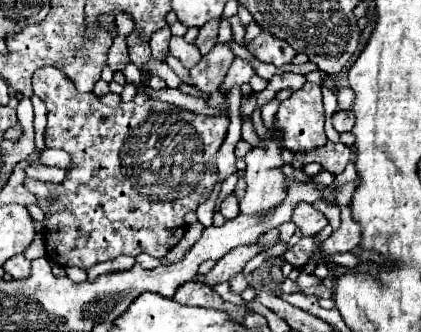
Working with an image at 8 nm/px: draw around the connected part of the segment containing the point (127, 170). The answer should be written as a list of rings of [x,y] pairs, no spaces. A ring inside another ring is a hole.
[[[42,66],[36,70],[34,96],[38,96],[48,108],[46,148],[60,148],[70,154],[70,168],[62,184],[58,184],[58,198],[50,202],[42,212],[46,214],[46,256],[58,266],[78,266],[88,270],[90,266],[116,256],[138,256],[142,252],[162,258],[172,250],[186,232],[184,214],[194,212],[208,200],[218,174],[216,152],[222,146],[228,130],[228,118],[202,116],[182,110],[174,104],[148,100],[142,106],[134,102],[118,104],[116,108],[104,106],[92,92],[82,94],[58,68]],[[136,150],[158,150],[158,156],[150,164],[136,166]]]

